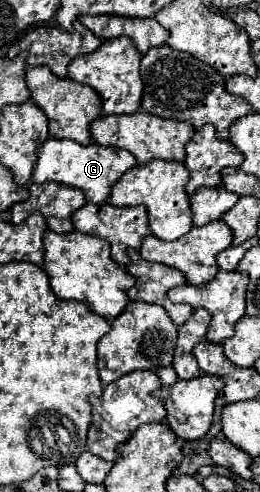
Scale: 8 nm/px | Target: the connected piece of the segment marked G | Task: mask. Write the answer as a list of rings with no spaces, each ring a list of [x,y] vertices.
[[[48,139],[40,149],[38,149],[38,161],[34,165],[32,181],[34,183],[60,183],[60,185],[70,185],[78,187],[84,191],[86,201],[90,203],[106,203],[110,199],[112,187],[118,183],[118,179],[132,169],[136,159],[124,151],[124,149],[112,149],[112,147],[102,147],[102,145],[78,145],[76,141],[70,139]]]

